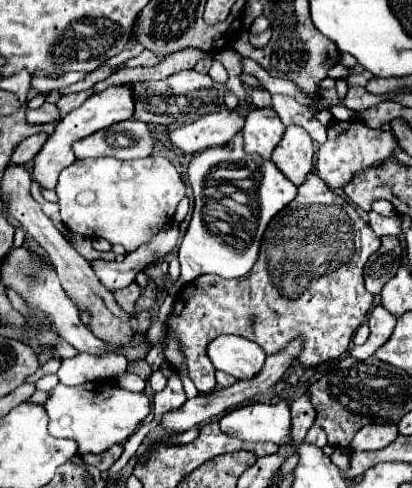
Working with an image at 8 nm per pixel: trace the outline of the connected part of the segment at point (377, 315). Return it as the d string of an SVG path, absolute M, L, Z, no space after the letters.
M376 306L370 312L368 324L370 324L370 338L366 340L366 344L352 348L352 356L356 360L370 358L384 342L388 342L392 330L396 326L396 318L392 318L392 314L388 314L388 310L384 310L384 306Z

